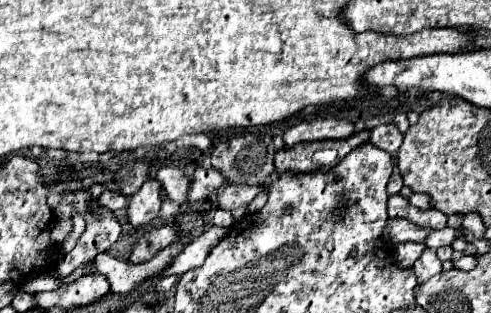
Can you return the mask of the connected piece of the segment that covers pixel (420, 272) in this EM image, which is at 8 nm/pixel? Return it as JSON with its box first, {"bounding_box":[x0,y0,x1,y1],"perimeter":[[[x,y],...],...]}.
{"bounding_box":[414,249,442,283],"perimeter":[[[426,249],[418,261],[414,263],[414,273],[418,277],[418,283],[424,283],[426,279],[438,275],[442,271],[442,261],[436,257],[436,251],[434,249]]]}

